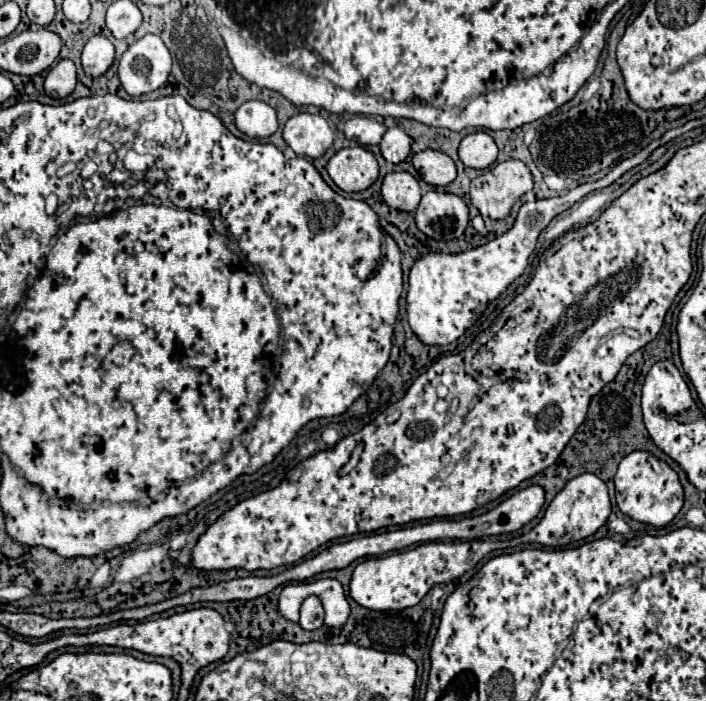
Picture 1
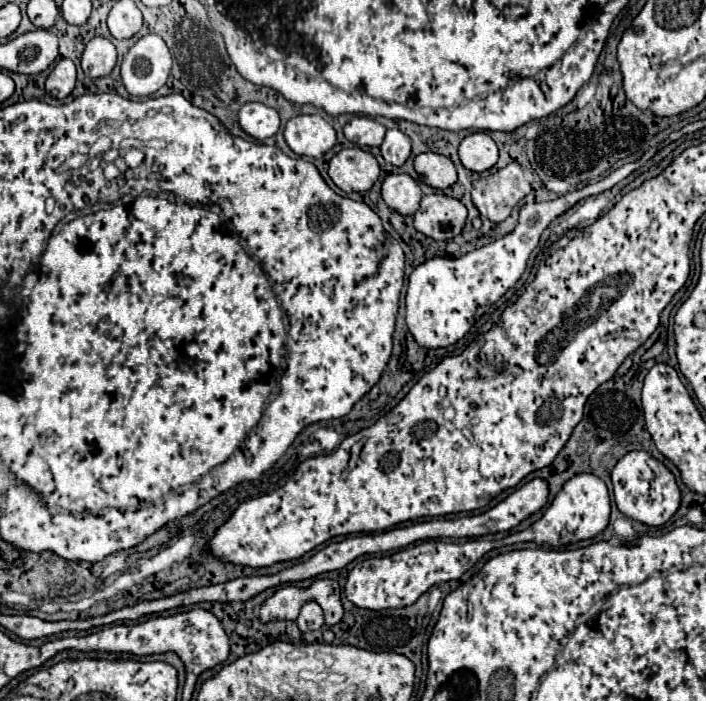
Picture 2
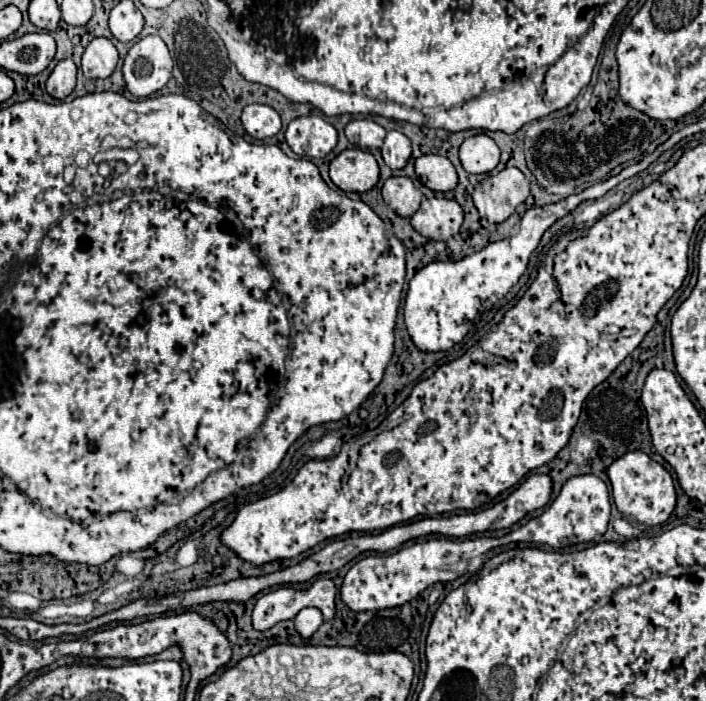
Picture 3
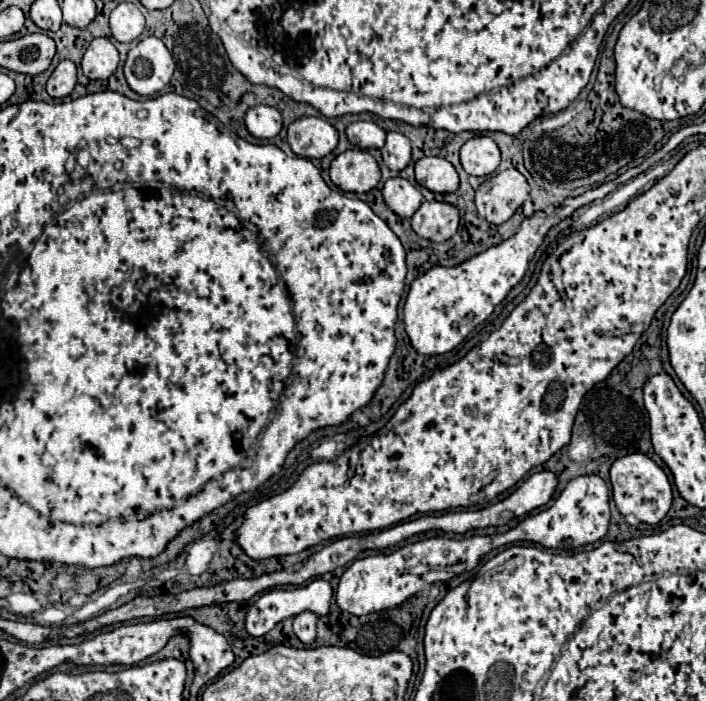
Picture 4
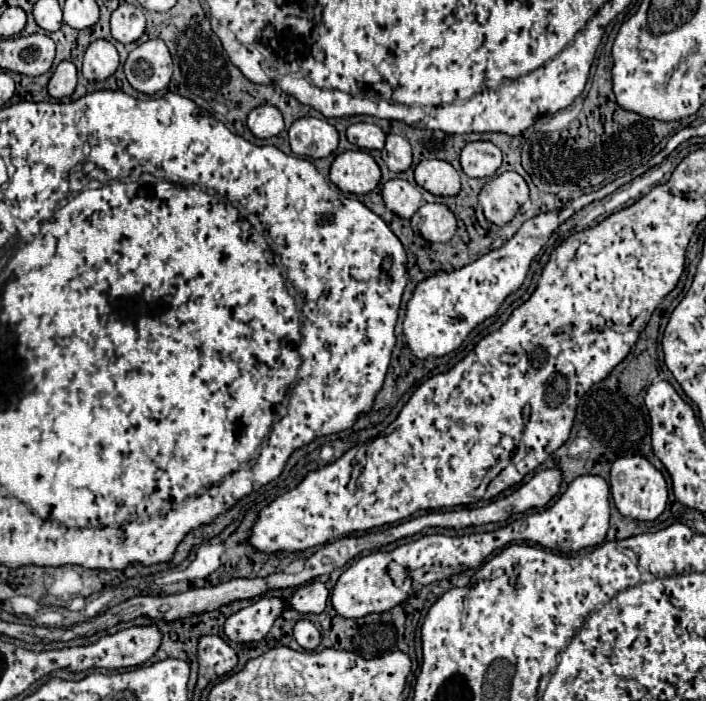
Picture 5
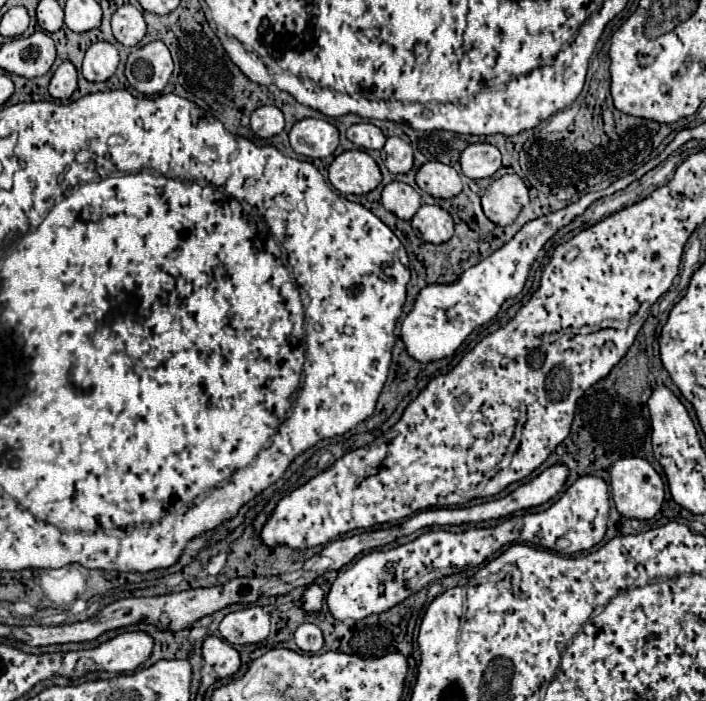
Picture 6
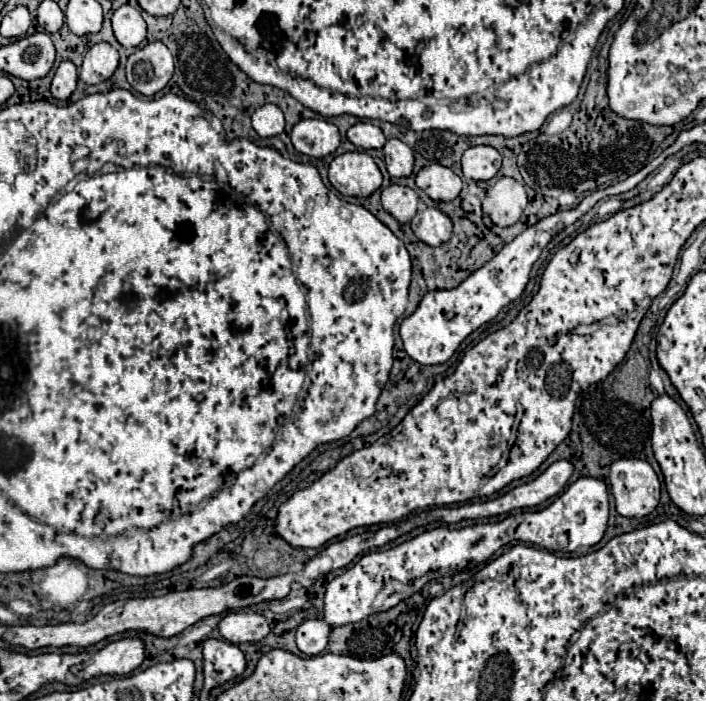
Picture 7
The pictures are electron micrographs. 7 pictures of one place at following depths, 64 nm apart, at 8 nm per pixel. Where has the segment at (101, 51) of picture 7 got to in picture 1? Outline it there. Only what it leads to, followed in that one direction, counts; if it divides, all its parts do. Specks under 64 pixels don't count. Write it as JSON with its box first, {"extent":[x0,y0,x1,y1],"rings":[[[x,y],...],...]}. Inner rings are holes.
{"extent":[82,36,114,76],"rings":[[[92,36],[82,50],[82,68],[88,76],[102,76],[114,62],[114,46],[104,36]]]}

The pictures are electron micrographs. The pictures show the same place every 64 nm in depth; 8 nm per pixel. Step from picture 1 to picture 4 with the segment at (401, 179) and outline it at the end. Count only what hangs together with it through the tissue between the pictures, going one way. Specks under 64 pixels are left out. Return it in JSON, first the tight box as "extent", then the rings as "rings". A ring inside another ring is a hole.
{"extent":[382,178,424,218],"rings":[[[390,178],[384,182],[382,196],[386,206],[400,218],[410,218],[422,204],[424,196],[404,178]]]}

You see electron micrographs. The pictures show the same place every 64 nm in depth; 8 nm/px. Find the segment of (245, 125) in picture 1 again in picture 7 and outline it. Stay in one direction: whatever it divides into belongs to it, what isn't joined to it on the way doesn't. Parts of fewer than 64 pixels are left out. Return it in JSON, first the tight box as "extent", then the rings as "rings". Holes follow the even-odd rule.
{"extent":[252,104,284,136],"rings":[[[264,104],[252,114],[252,126],[262,136],[278,136],[284,132],[284,114],[276,104]]]}

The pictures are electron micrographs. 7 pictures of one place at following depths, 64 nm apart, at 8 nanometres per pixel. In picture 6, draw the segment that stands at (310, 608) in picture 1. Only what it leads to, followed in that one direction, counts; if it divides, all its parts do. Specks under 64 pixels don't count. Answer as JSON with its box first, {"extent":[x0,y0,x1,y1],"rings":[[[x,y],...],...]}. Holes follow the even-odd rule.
{"extent":[294,623,324,654],"rings":[[[312,623],[300,624],[294,632],[296,636],[296,644],[302,652],[308,652],[308,654],[316,654],[322,646],[324,646],[324,636],[322,636],[322,630]]]}

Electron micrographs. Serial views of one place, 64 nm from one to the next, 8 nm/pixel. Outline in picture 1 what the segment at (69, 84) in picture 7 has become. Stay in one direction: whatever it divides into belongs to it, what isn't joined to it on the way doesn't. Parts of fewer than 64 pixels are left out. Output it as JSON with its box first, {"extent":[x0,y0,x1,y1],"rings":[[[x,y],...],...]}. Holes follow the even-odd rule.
{"extent":[44,60,76,98],"rings":[[[60,60],[54,64],[44,80],[44,90],[50,98],[66,98],[76,86],[76,66],[72,60]]]}

